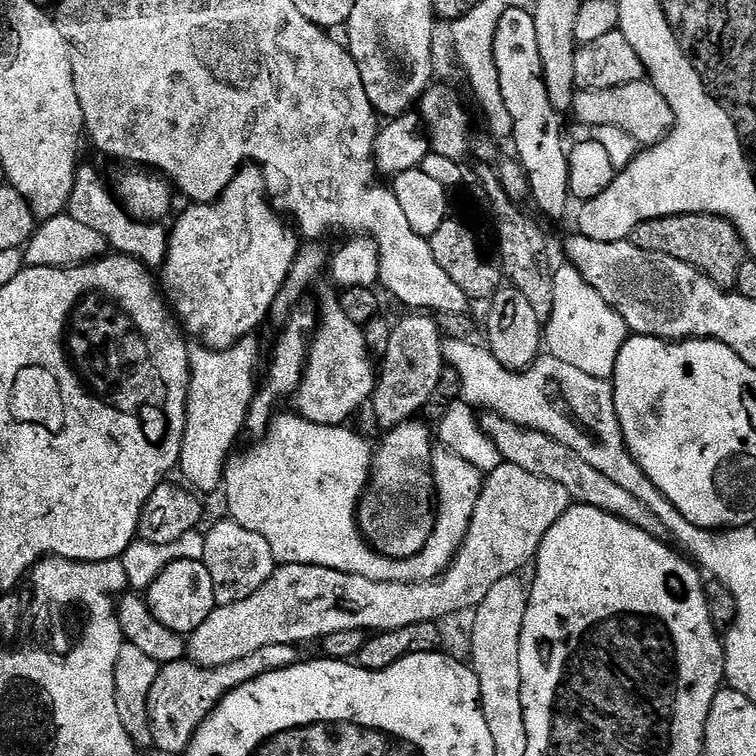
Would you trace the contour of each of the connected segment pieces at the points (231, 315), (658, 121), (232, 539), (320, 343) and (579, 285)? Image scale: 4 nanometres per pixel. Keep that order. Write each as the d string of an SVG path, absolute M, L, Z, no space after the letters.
M256 166L241 168L213 204L188 206L168 233L168 249L158 269L158 284L183 331L206 348L230 348L237 341L249 337L267 318L268 312L270 316L275 309L276 298L284 288L292 263L296 261L297 235L289 225L288 229L280 221L279 214L268 205L260 172L261 169Z
M647 79L638 82L626 82L626 86L614 86L610 90L580 90L572 97L571 115L576 115L576 120L580 124L584 124L585 129L594 126L614 126L618 130L630 134L630 138L634 138L637 145L651 146L660 144L668 137L674 123L672 119L672 111L670 104L666 102L666 98L662 98L662 94Z
M223 518L212 529L204 532L204 565L210 574L210 582L214 588L214 598L217 605L230 602L242 602L242 598L250 598L272 571L278 566L278 561L270 550L270 542L262 538L254 530L246 530L246 526L238 526L231 518Z
M335 299L326 301L324 309L318 312L318 327L311 337L303 376L294 393L295 415L315 424L344 424L363 404L365 407L372 399L372 391L376 388L378 376L374 371L374 360L372 364L371 359L373 360L373 357L368 351L363 327L350 322L350 318L346 318L346 314L342 314L340 305Z
M563 266L551 273L552 312L542 328L542 344L547 355L582 370L599 380L611 381L618 354L630 333L626 322L578 274L575 268Z

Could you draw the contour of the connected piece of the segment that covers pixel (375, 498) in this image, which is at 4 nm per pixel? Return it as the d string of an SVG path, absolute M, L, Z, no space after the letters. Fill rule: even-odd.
M407 422L383 433L380 445L375 445L372 466L368 474L368 484L360 495L358 523L360 534L376 552L389 556L392 560L409 560L420 552L428 540L434 523L434 485L432 483L432 432L427 423Z

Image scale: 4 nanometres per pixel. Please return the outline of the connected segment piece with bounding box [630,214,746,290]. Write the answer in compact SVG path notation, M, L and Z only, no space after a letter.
M682 214L654 218L650 222L634 226L630 239L634 246L642 250L650 250L654 254L670 254L670 258L678 258L682 262L692 264L706 278L710 278L725 290L735 289L738 266L742 266L746 258L744 239L736 233L732 222L721 216Z

